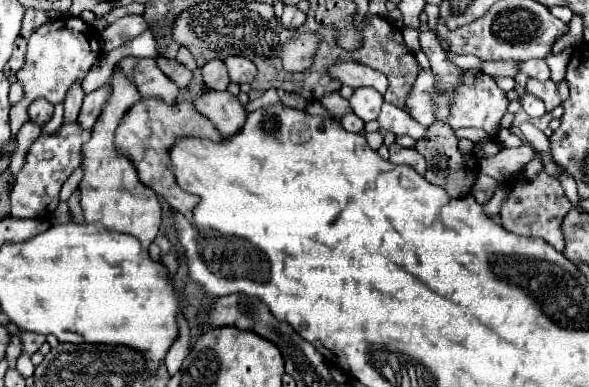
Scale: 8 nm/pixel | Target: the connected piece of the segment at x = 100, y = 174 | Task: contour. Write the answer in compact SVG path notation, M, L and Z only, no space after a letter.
M118 66L114 68L106 84L110 86L110 98L106 100L98 116L98 122L92 128L90 140L86 142L86 146L82 146L80 166L84 170L84 176L78 184L80 206L84 210L84 218L88 224L100 222L108 230L132 234L140 240L142 248L148 248L158 234L158 228L162 222L162 206L154 190L150 190L148 186L140 182L138 172L134 170L134 164L128 158L124 158L124 154L120 154L114 144L114 132L118 128L118 122L122 120L122 114L126 114L126 110L130 110L134 102L140 102L142 96L136 90L132 78L126 76Z

